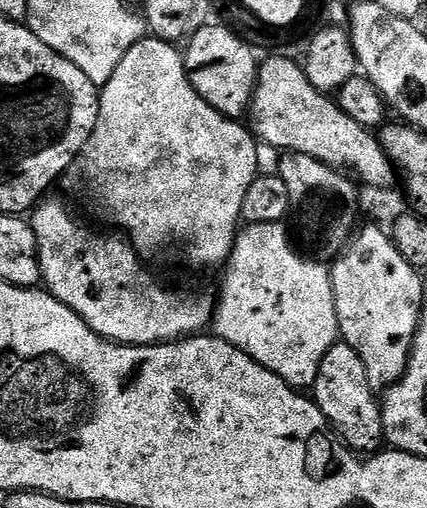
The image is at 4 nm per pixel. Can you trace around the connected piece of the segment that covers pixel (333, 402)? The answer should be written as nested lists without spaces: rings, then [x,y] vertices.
[[[337,342],[327,351],[325,358],[321,358],[321,370],[317,370],[313,399],[346,447],[359,454],[374,454],[384,447],[383,410],[376,389],[369,386],[365,365],[357,358],[357,350]]]

